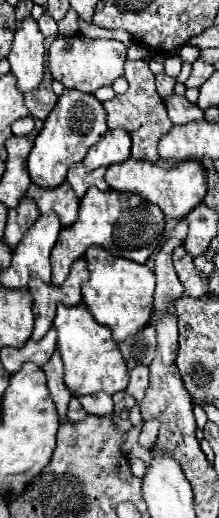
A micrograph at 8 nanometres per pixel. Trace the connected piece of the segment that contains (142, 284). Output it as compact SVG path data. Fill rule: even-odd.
M98 246L86 250L84 258L88 262L90 278L86 284L82 284L82 300L86 302L94 320L108 326L116 342L122 342L128 336L134 336L144 326L148 326L154 310L154 272L144 264L136 264L126 258L114 258L110 252Z

